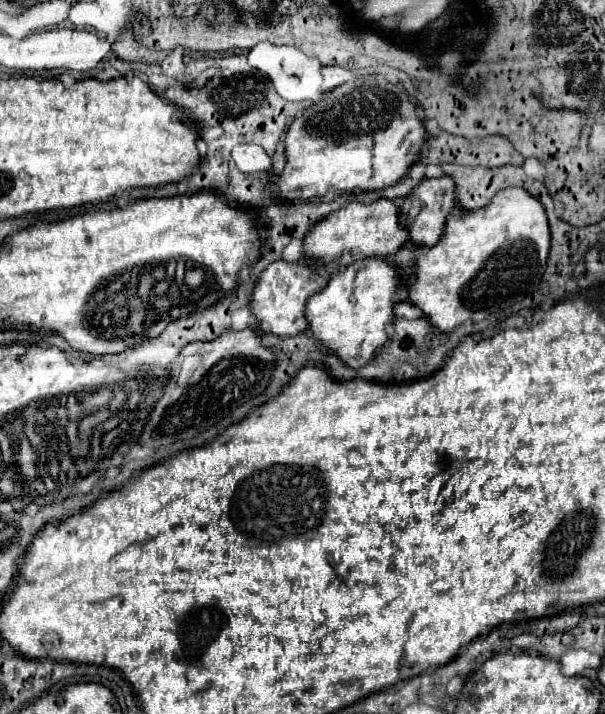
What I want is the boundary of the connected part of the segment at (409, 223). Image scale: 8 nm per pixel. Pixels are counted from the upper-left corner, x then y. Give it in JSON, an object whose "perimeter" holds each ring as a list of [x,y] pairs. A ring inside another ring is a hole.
{"perimeter":[[[438,177],[438,179],[422,179],[400,203],[398,215],[400,225],[408,231],[408,237],[412,243],[422,247],[432,247],[442,237],[442,227],[446,223],[446,217],[456,207],[454,199],[454,181],[450,177]]]}

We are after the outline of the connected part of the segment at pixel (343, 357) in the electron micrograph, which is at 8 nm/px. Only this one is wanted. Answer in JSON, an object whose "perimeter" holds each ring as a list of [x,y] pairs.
{"perimeter":[[[370,257],[370,259],[360,259],[354,263],[356,275],[352,271],[342,271],[330,277],[330,281],[326,283],[324,289],[320,289],[318,293],[314,293],[308,303],[306,303],[306,321],[308,321],[308,329],[312,331],[314,339],[318,339],[326,349],[330,349],[342,363],[346,363],[348,367],[362,367],[366,365],[376,349],[380,349],[388,337],[390,337],[390,327],[394,321],[394,293],[398,291],[398,269],[394,265],[388,265],[384,259],[380,257]]]}

